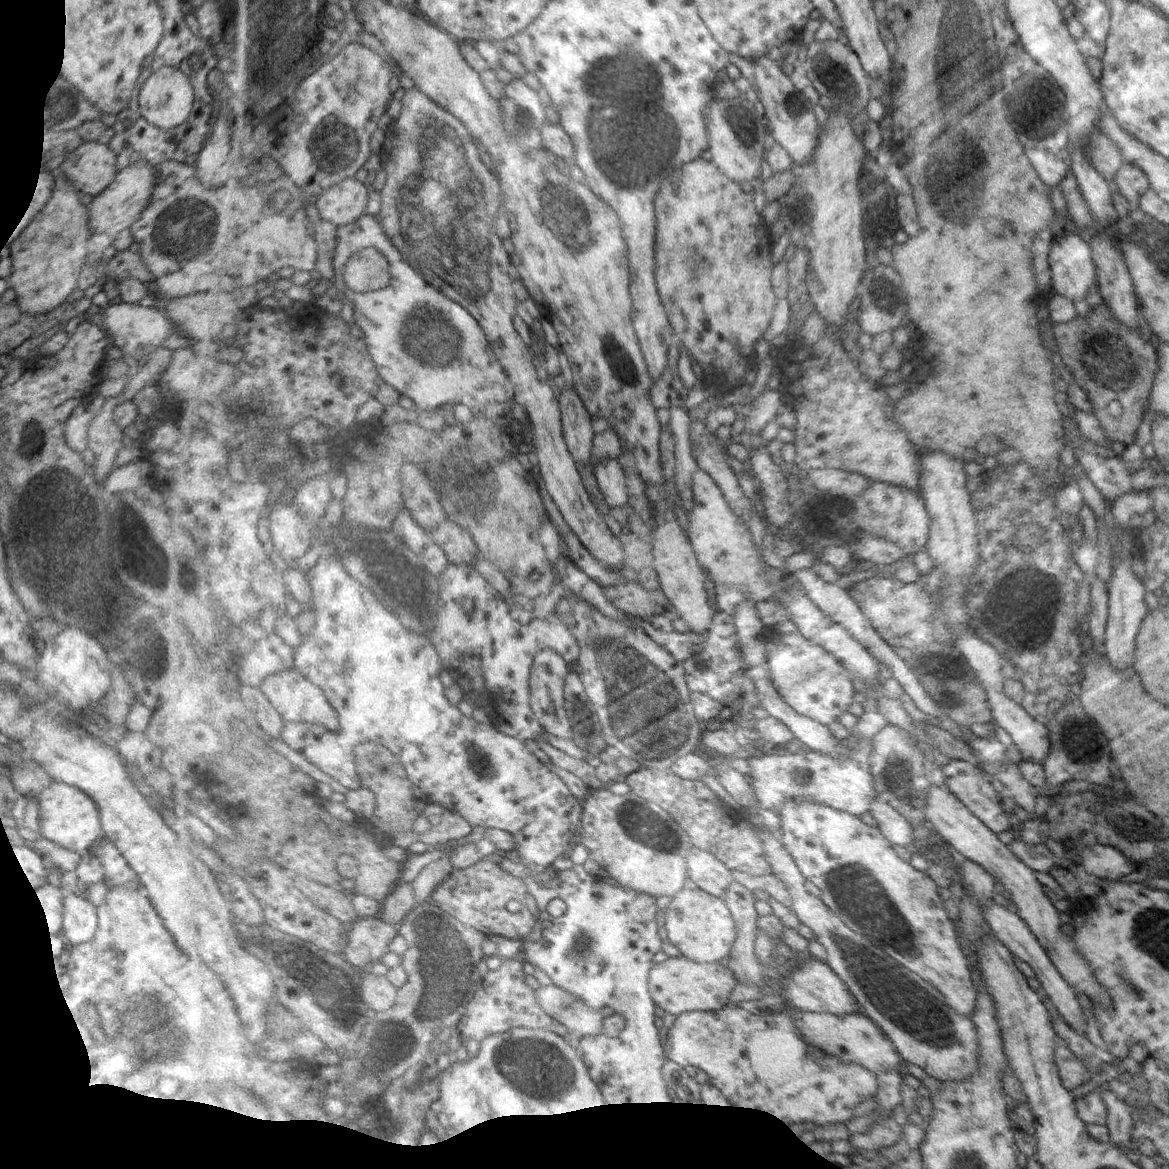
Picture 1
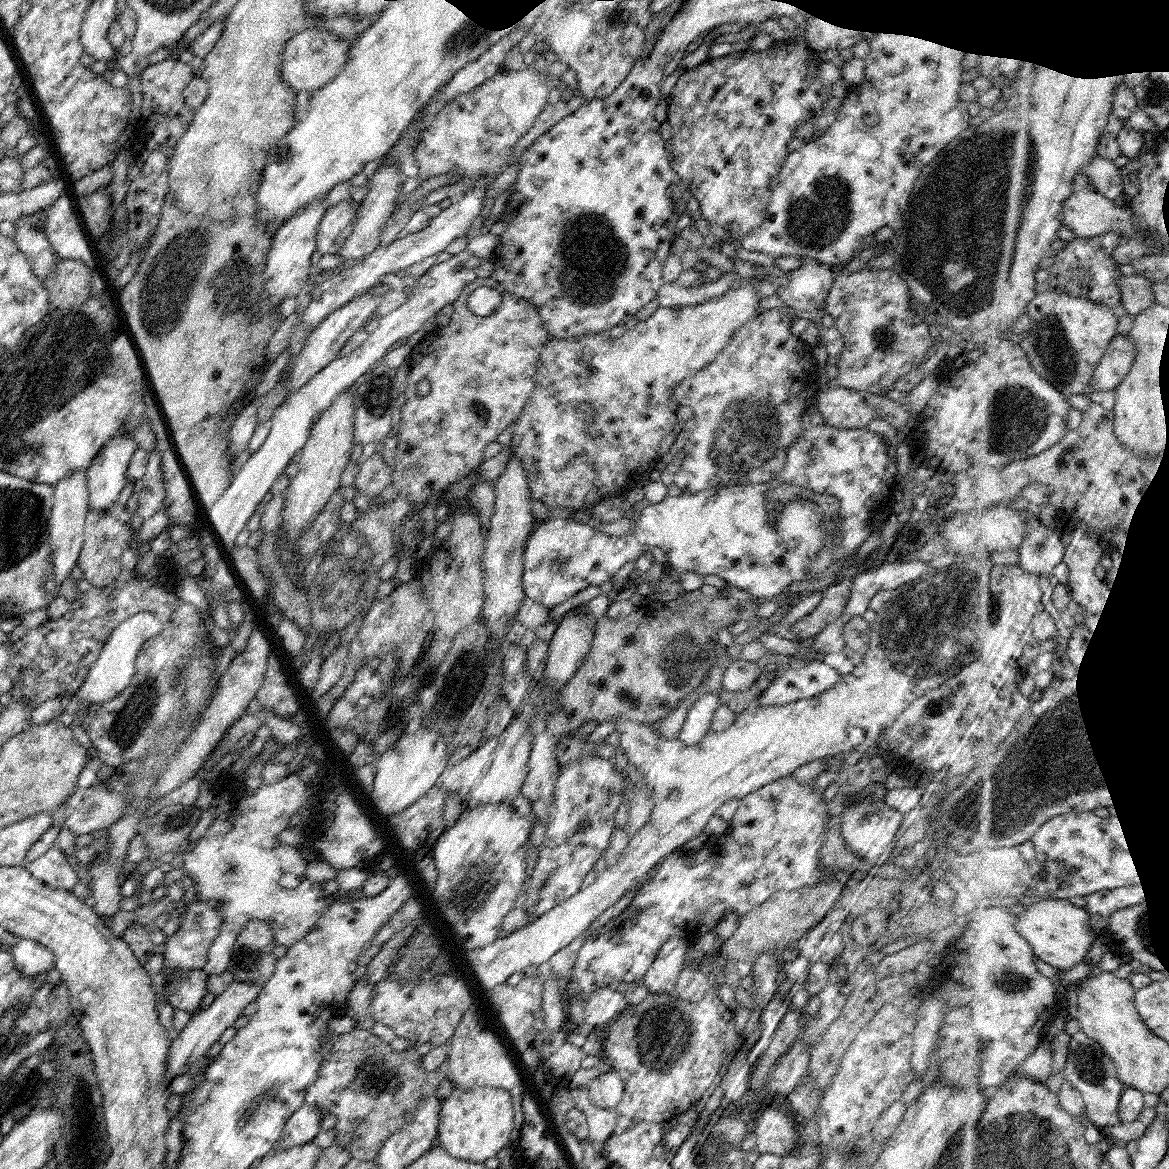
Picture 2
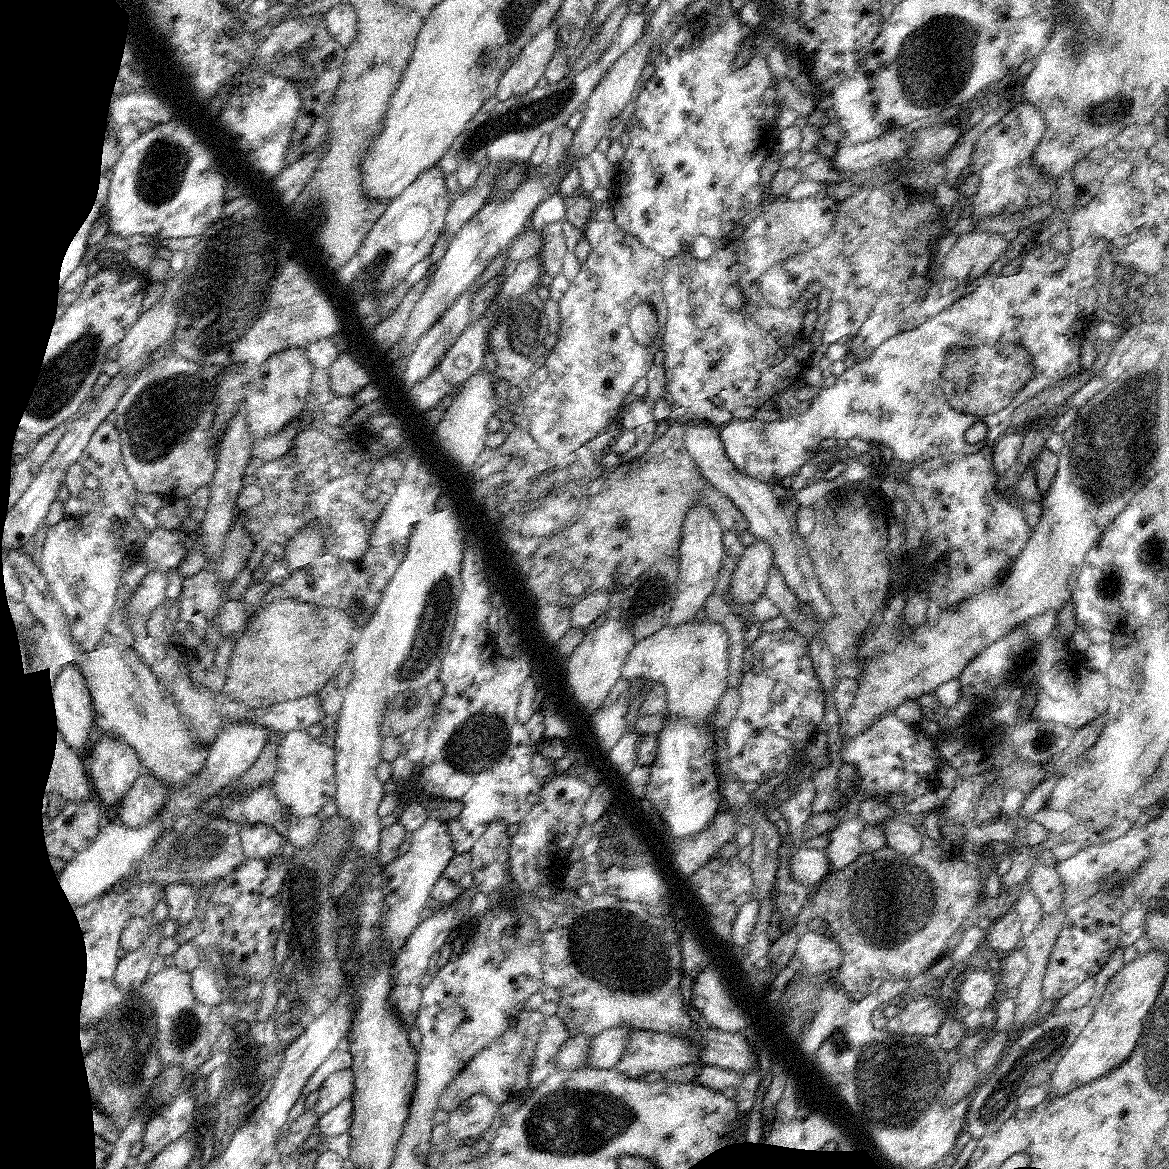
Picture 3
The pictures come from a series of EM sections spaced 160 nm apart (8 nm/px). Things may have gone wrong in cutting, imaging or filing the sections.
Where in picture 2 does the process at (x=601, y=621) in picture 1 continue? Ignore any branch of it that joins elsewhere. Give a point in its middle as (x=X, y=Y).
(x=482, y=855)

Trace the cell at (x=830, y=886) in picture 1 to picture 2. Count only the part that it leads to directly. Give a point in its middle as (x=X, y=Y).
(x=259, y=1081)

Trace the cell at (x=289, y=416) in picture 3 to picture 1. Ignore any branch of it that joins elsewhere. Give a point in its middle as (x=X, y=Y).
(x=1070, y=262)

